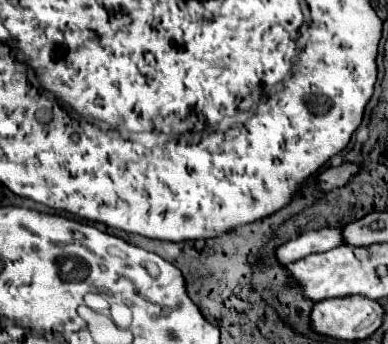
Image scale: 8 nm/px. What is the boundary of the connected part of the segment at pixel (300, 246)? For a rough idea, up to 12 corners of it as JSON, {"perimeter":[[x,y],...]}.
{"perimeter":[[341,229],[305,231],[275,249],[281,265],[343,245]]}

